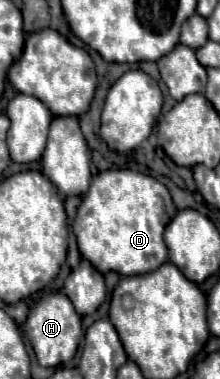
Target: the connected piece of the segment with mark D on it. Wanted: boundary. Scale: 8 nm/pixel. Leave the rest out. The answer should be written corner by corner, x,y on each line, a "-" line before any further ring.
108,169
96,173
96,177
92,179
88,193
82,197
82,203
78,207
72,231
78,239
78,249
82,257
88,259
98,271
114,271
124,277
146,275
168,261
168,249
164,245
162,233
174,215
176,207
172,203
170,191
160,181
132,169

